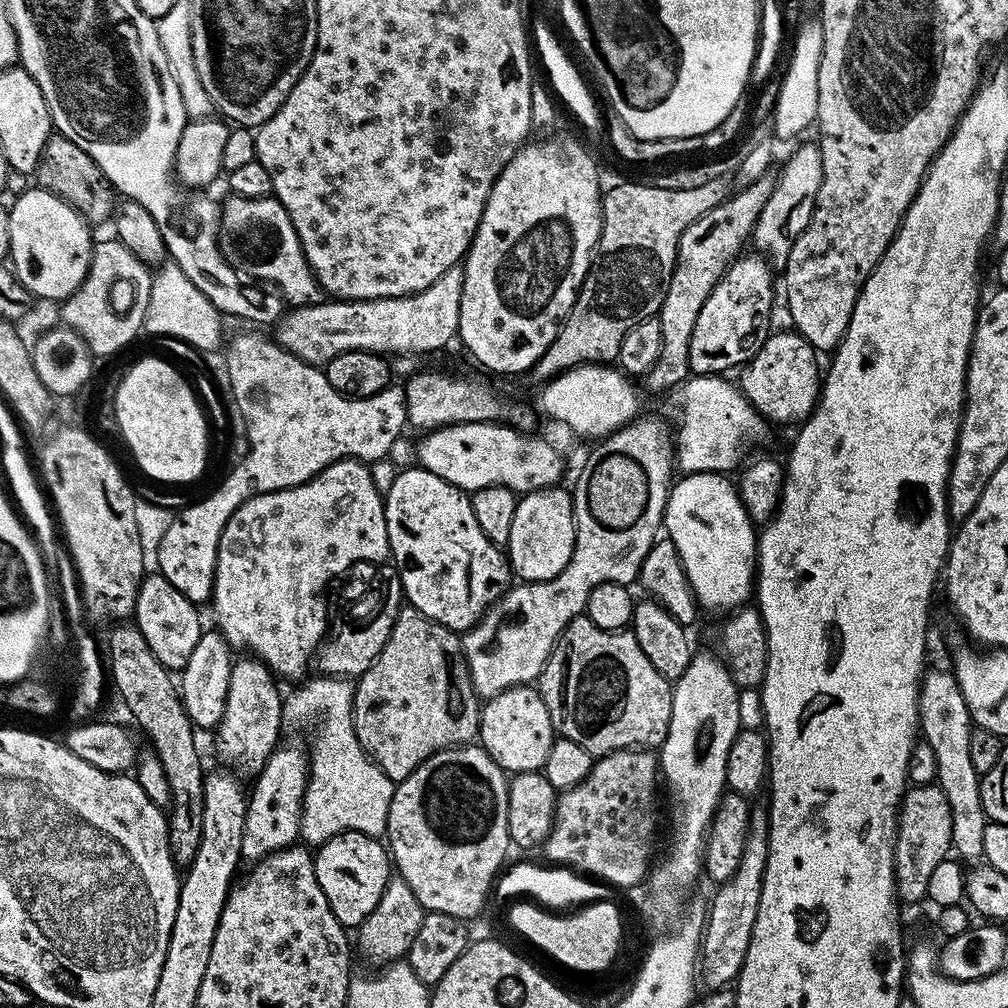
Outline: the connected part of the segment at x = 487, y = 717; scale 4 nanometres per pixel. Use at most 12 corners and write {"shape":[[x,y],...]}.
{"shape":[[535,687],[481,707],[479,743],[505,773],[541,771],[558,733]]}

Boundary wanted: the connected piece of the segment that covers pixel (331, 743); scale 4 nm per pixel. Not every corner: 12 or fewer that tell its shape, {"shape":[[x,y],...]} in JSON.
{"shape":[[317,677],[281,701],[314,730],[301,839],[381,837],[395,781],[369,759],[355,683]]}

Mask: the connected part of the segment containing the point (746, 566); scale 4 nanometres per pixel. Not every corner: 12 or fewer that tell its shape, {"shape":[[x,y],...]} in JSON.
{"shape":[[681,475],[662,528],[701,609],[754,592],[758,532],[727,475]]}

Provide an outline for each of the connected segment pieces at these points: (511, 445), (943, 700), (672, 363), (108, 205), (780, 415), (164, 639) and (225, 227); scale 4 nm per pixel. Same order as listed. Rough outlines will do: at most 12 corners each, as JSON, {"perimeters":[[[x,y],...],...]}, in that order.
{"perimeters":[[[503,422],[419,437],[419,467],[469,494],[561,483],[564,460]],[[925,671],[920,732],[954,818],[952,852],[984,860],[990,823],[955,675]],[[767,175],[682,234],[658,313],[662,354],[642,380],[688,379],[706,298],[745,251],[772,193]],[[52,135],[34,173],[89,225],[111,217],[118,193],[98,162]],[[773,331],[738,387],[769,422],[816,409],[822,364],[799,332]],[[166,578],[140,582],[134,623],[154,658],[182,670],[202,631]],[[229,195],[220,253],[285,305],[326,293],[290,214],[272,196]]]}

